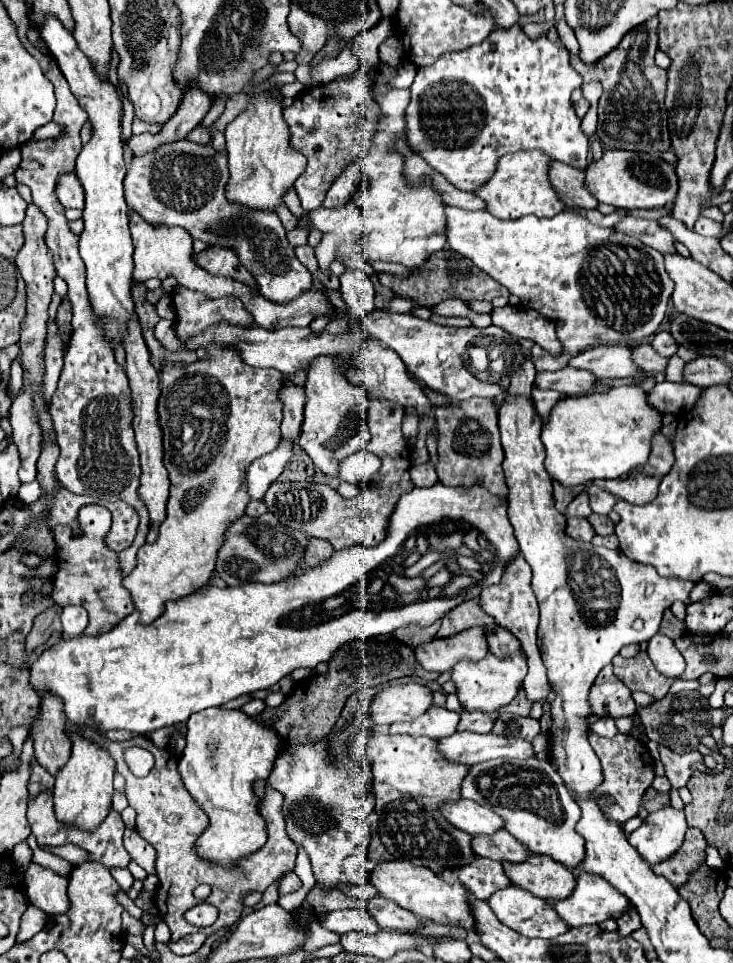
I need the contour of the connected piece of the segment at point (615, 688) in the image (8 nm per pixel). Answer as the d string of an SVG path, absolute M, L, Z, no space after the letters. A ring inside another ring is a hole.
M606 665L594 681L588 695L588 703L592 703L594 717L630 717L640 737L646 737L644 725L640 725L640 717L636 713L636 703L630 697L630 689L616 679L616 675L612 673L612 665Z

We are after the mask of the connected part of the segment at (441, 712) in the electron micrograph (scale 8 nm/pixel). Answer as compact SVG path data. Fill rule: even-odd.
M432 705L432 709L428 709L428 713L422 713L422 715L416 717L414 721L394 723L394 725L390 727L390 733L392 733L392 735L394 735L394 733L426 735L426 737L430 737L430 739L436 739L436 737L446 737L446 735L456 733L458 721L460 721L460 713Z

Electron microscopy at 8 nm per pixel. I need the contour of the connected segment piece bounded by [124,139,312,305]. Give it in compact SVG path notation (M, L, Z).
M188 139L174 141L158 147L154 153L132 159L124 179L126 203L152 225L178 225L192 237L202 239L206 245L234 249L240 263L258 281L260 293L270 301L286 305L288 301L294 301L310 291L312 275L294 255L278 215L230 205L224 195L226 181L226 155L216 153L210 145L198 145Z

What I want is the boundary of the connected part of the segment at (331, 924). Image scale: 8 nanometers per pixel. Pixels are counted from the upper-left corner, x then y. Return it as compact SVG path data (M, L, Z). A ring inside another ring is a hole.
M344 909L344 911L330 911L320 919L320 925L328 931L334 931L338 935L348 931L364 931L364 933L376 933L380 929L376 921L366 913L366 909Z

